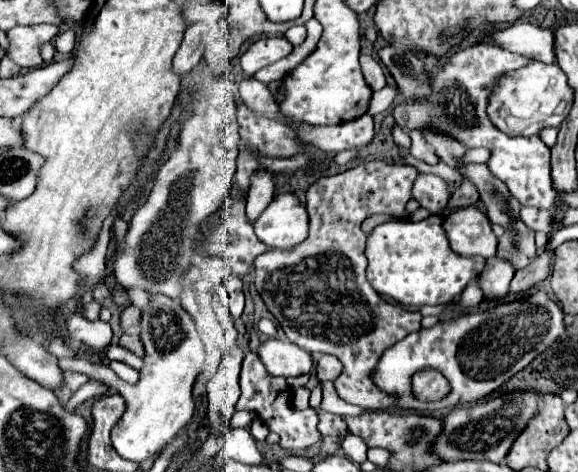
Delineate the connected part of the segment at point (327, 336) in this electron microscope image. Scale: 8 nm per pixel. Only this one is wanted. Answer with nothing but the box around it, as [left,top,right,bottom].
[254,160,422,410]

